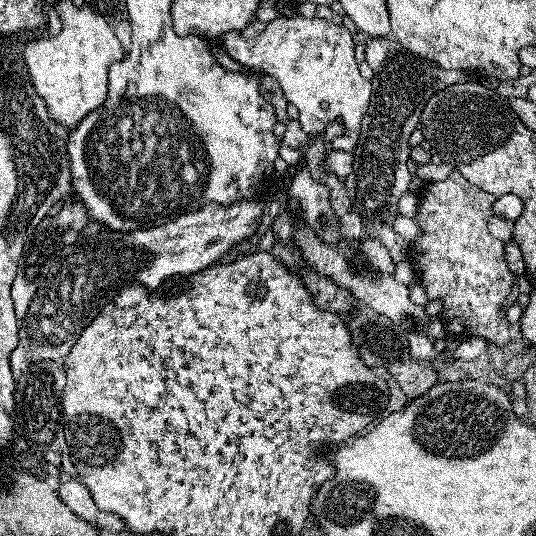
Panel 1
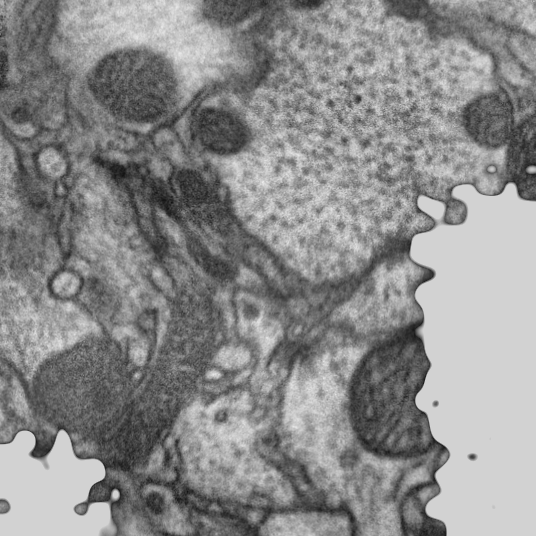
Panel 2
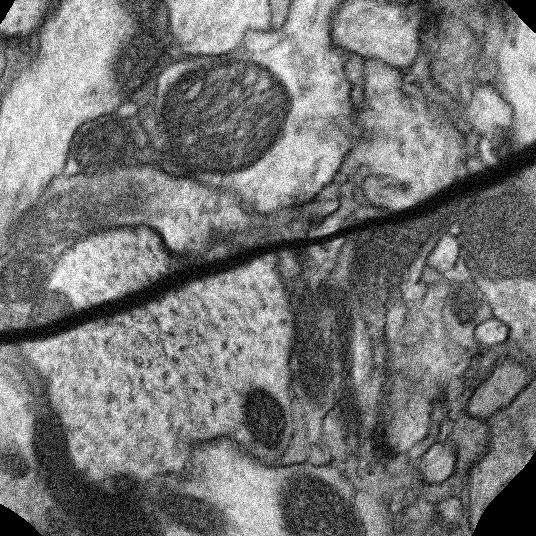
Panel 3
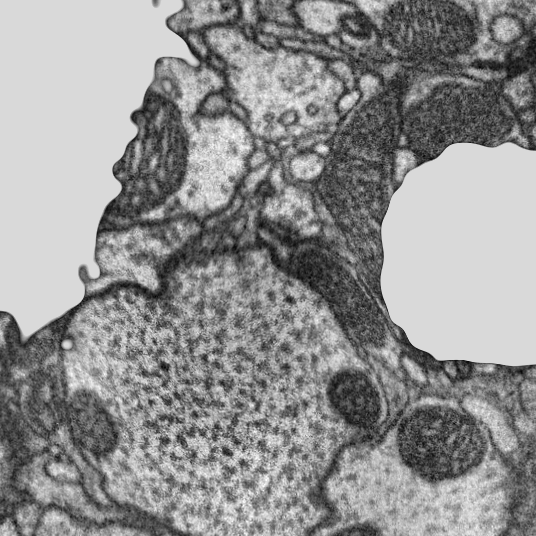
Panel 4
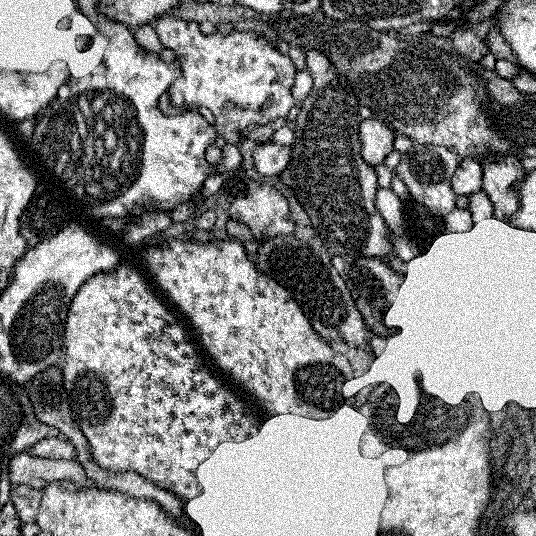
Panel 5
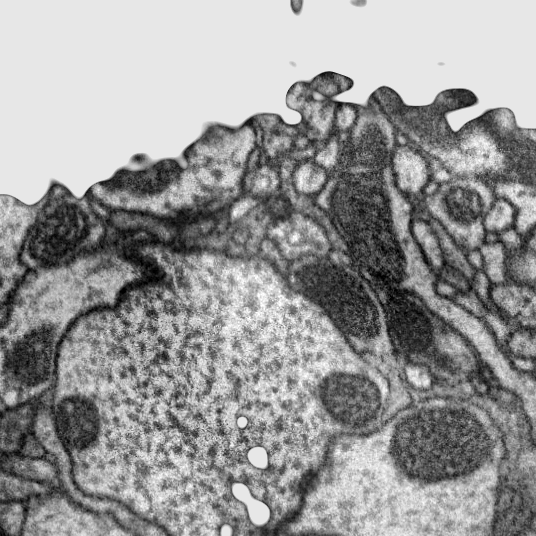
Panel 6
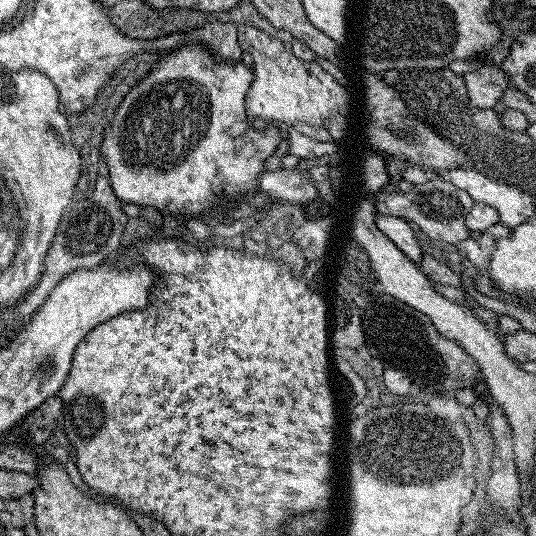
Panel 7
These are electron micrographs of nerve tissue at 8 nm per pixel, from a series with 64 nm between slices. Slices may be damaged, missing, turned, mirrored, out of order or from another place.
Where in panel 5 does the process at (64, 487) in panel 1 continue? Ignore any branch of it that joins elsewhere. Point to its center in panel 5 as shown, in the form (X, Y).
(52, 448)

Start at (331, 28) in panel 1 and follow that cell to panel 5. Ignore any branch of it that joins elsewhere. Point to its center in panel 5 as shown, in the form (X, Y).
(245, 82)

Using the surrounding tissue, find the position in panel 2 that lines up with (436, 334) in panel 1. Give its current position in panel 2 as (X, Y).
(145, 184)

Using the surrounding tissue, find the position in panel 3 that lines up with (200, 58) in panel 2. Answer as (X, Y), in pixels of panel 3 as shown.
(255, 496)

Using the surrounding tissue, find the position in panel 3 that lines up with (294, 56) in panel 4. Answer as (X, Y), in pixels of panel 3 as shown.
(429, 129)

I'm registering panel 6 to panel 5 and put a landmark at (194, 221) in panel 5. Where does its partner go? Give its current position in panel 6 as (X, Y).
(231, 231)

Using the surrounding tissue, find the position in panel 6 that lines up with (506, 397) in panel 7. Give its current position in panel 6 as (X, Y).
(515, 393)

